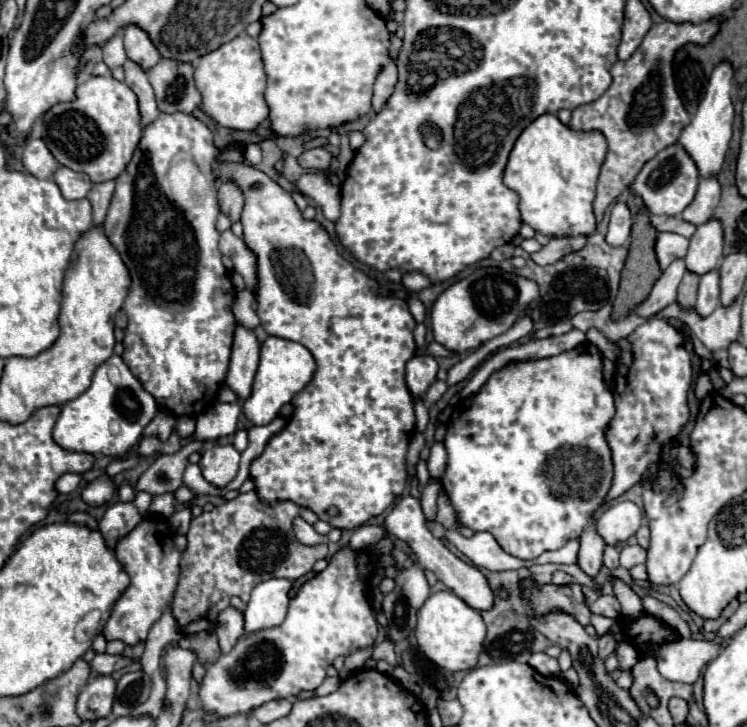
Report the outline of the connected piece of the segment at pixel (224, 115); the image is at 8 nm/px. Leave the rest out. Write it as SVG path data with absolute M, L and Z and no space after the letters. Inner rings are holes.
M242 33L210 55L204 55L196 67L194 81L198 91L202 93L202 109L222 127L254 131L268 119L268 107L264 101L266 71L258 41L254 37Z

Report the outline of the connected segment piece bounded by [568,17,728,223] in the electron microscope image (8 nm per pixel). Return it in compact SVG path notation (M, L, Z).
M716 17L700 25L692 25L692 23L678 25L672 21L654 25L630 59L616 61L612 65L610 69L612 85L606 89L606 93L600 99L580 105L572 111L572 119L568 123L570 129L600 131L608 141L608 153L600 169L596 199L594 199L596 223L602 221L606 207L614 203L618 195L634 181L642 165L650 161L656 153L666 149L668 145L674 145L680 133L684 131L684 127L690 123L690 115L686 113L678 97L678 91L674 87L672 61L676 51L682 49L686 43L696 43L700 47L708 45L712 37L720 31L724 19L728 17Z

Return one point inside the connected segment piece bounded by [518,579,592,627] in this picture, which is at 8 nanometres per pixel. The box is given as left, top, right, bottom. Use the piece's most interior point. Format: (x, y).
(541, 599)

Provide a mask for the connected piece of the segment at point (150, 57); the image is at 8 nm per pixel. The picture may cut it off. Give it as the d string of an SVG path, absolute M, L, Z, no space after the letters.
M130 25L130 27L124 27L122 33L124 33L124 49L130 61L138 63L144 71L152 69L160 61L158 49L150 43L148 35L142 29Z

